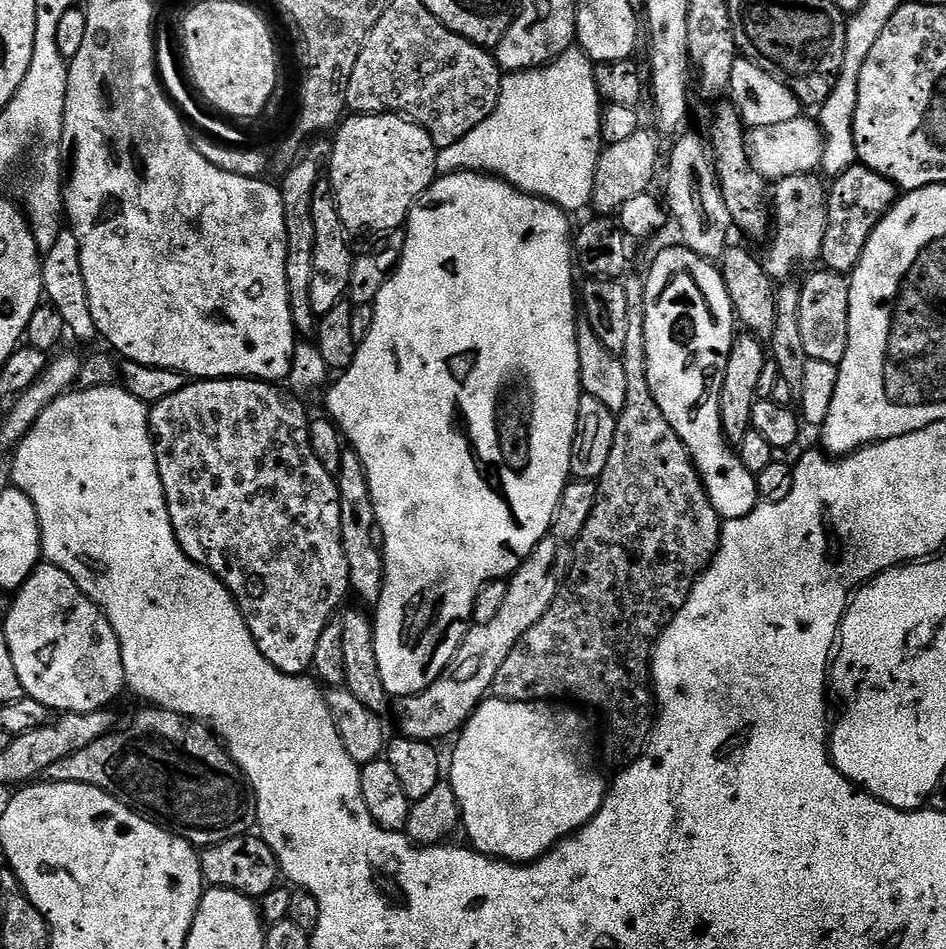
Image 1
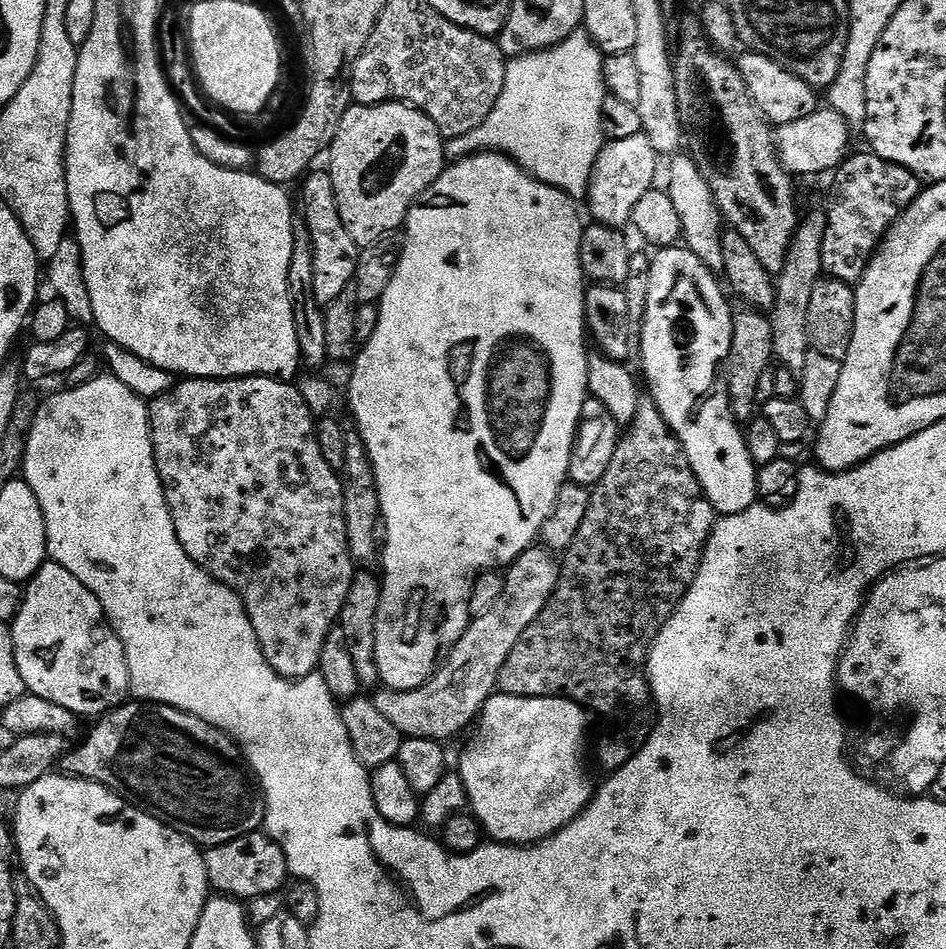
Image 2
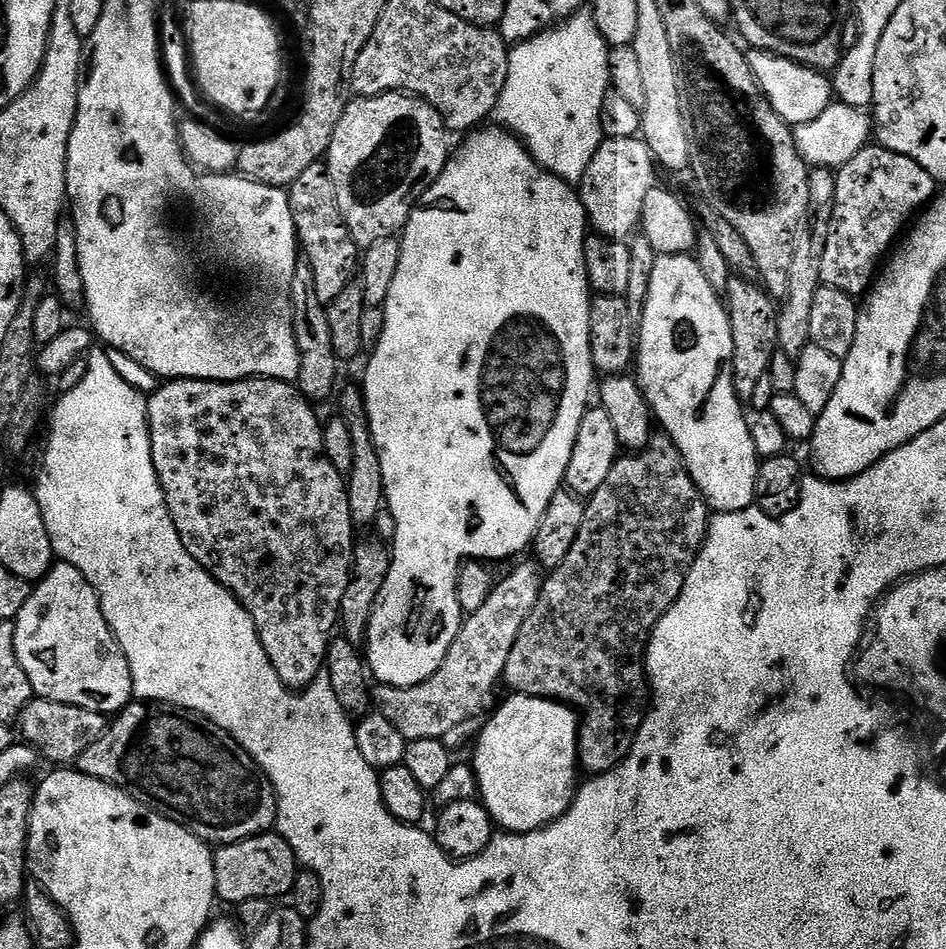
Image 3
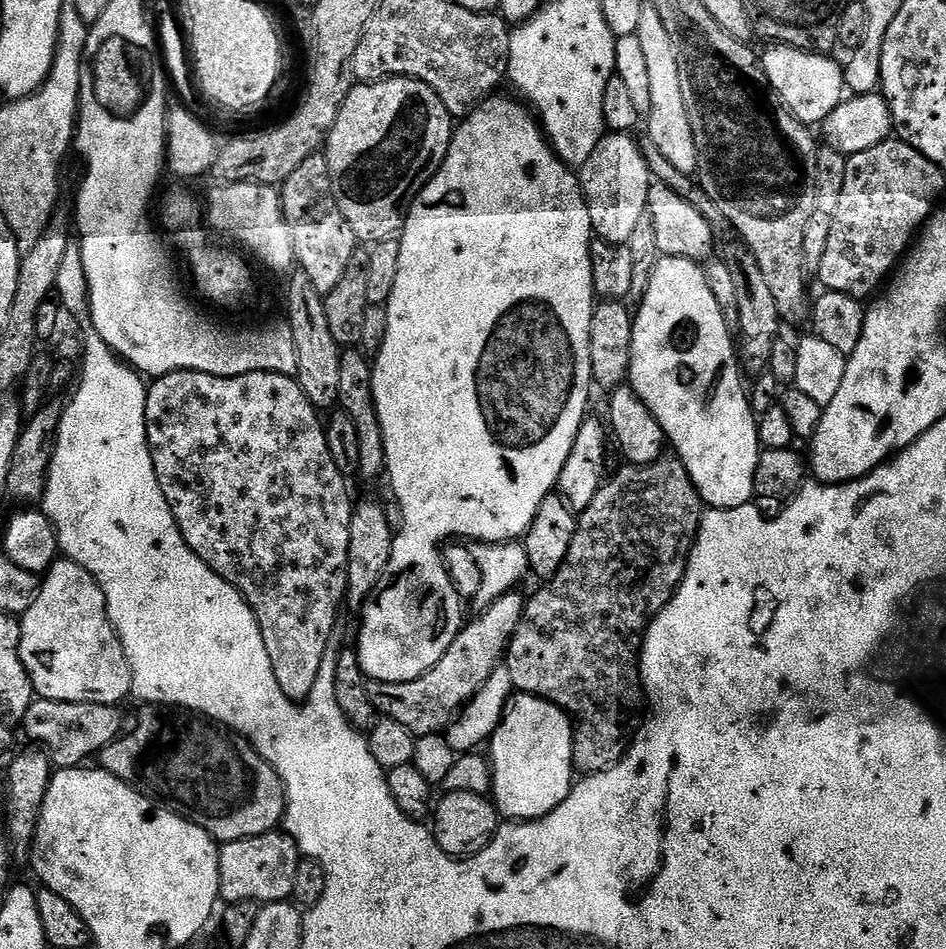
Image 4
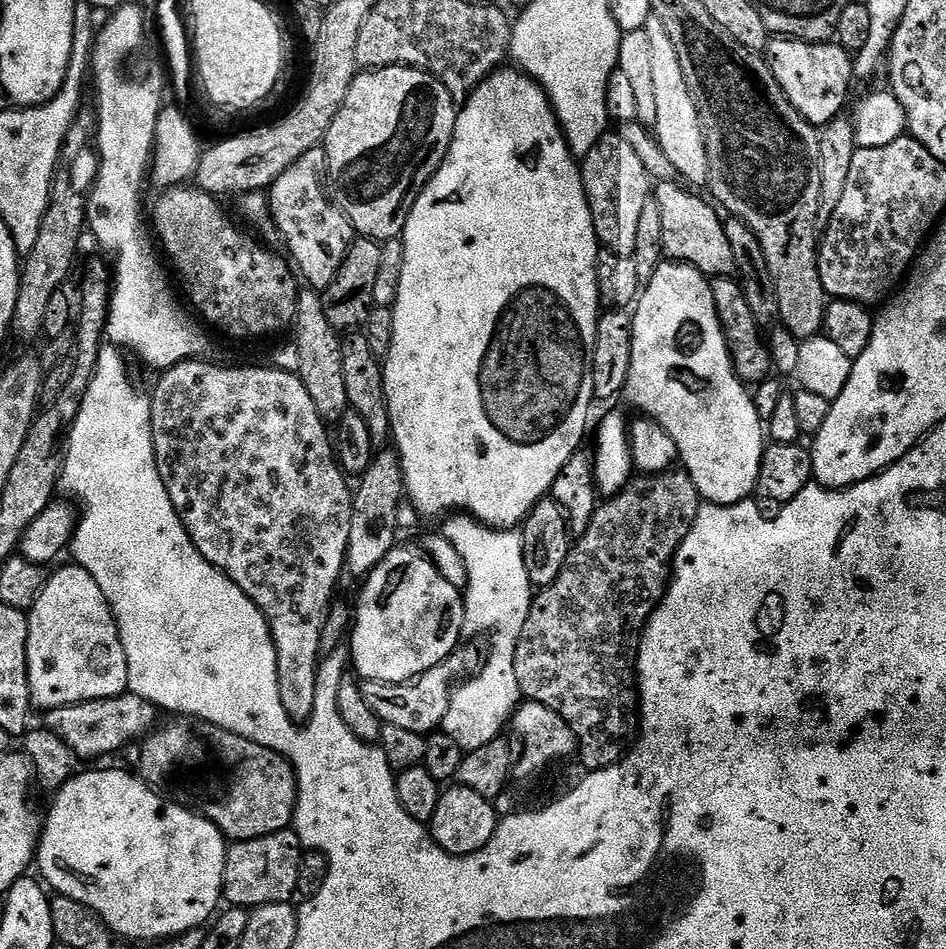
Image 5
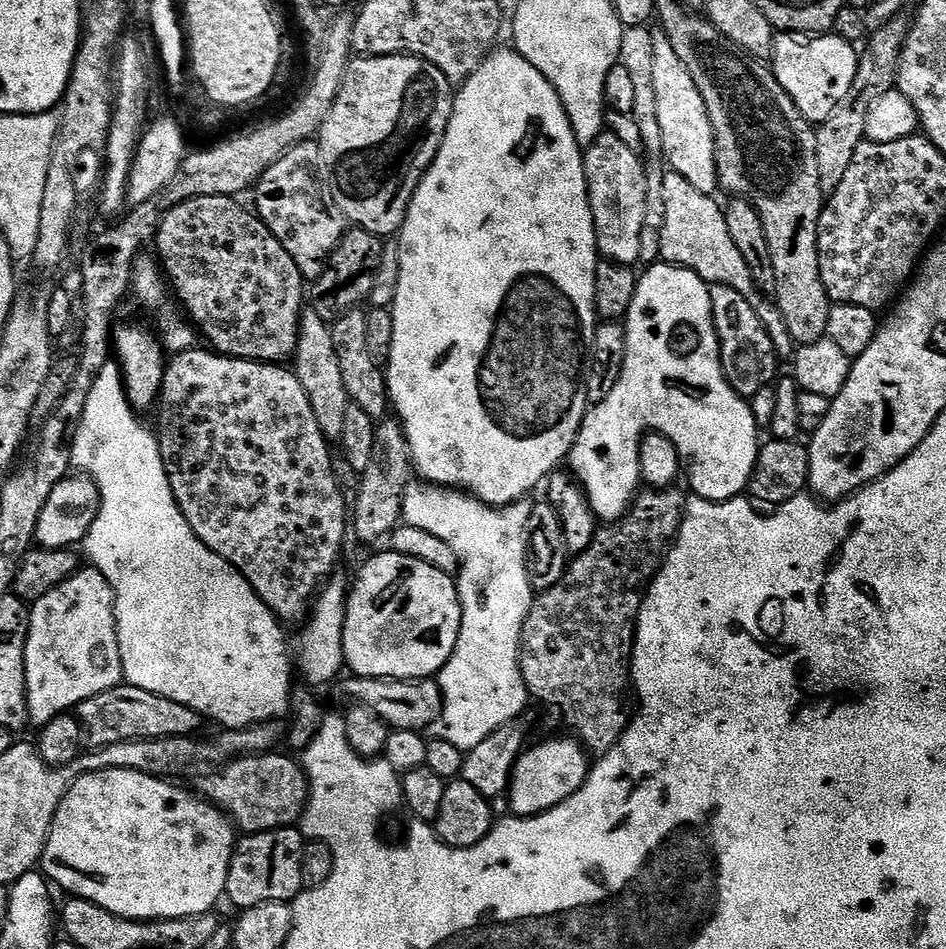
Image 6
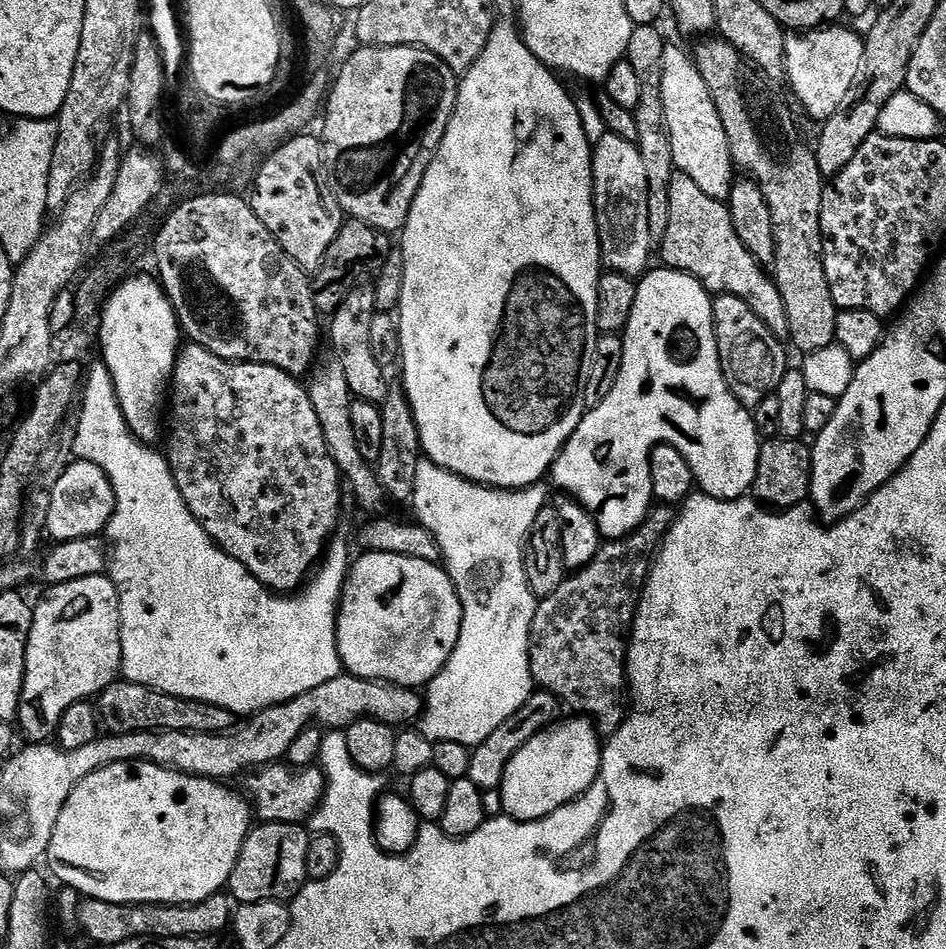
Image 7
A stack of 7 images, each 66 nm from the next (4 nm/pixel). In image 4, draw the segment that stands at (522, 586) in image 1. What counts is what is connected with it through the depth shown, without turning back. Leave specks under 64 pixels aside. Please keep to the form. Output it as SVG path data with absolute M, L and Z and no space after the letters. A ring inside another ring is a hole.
M516 590L507 592L502 598L498 598L494 603L487 605L481 611L484 613L477 620L472 620L469 624L467 621L461 627L460 633L454 638L450 650L446 650L446 654L442 654L440 661L430 670L426 670L426 674L422 674L410 682L398 682L397 684L382 682L381 680L371 681L368 686L368 693L370 694L370 702L376 707L377 713L381 717L406 726L406 730L410 730L413 736L417 738L443 733L448 725L463 712L464 705L475 698L478 690L490 678L492 671L501 667L508 651L508 642L515 634L516 627L520 625L520 620L524 616L526 600L523 595L520 597L518 593L519 591Z

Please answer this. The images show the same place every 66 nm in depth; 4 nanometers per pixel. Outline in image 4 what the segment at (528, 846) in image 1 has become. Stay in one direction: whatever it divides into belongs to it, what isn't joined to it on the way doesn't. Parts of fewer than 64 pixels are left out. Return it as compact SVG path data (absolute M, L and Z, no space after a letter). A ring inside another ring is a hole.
M523 694L509 699L486 751L492 766L490 796L505 821L540 820L566 802L574 783L573 731L573 721L557 704Z

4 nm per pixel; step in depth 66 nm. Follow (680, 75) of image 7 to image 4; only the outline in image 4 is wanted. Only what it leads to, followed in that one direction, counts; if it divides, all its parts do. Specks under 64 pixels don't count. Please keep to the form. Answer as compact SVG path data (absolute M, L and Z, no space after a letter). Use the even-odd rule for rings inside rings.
M650 2L645 3L635 35L642 46L650 74L650 114L646 117L647 139L652 140L654 146L658 146L658 150L662 150L662 158L666 158L666 162L671 162L677 170L682 170L682 174L692 176L698 166L698 150L694 146L694 130L690 130L690 118L686 118L682 86L678 86L678 58L674 58L674 45L670 42L670 34L666 34L666 26L662 26L662 18L658 18L658 10L654 10Z

